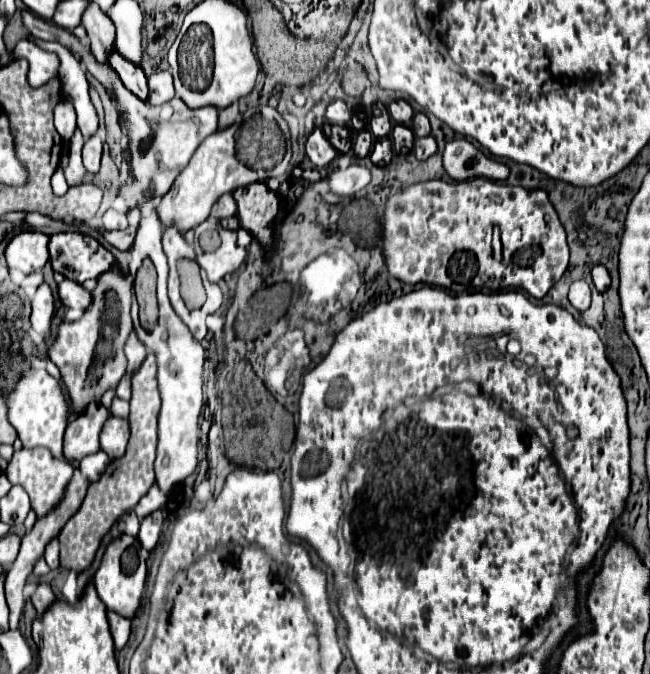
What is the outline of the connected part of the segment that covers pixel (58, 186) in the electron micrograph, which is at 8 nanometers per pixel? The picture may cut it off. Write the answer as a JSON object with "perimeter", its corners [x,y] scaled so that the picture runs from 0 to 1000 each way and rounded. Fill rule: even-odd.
{"perimeter":[[[89,246],[86,255],[83,255],[83,261],[80,261],[80,285],[89,288],[89,291],[95,291],[102,282],[105,282],[105,273],[102,273],[102,264],[98,264],[95,249]]]}

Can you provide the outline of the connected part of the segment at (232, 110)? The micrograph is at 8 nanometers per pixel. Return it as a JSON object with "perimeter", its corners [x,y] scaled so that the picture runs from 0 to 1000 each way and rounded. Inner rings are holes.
{"perimeter":[[[366,154],[351,157],[351,160],[348,160],[348,163],[342,163],[342,166],[338,166],[338,172],[335,172],[335,193],[351,190],[354,184],[363,184],[363,178],[366,178],[366,175],[369,175]]]}

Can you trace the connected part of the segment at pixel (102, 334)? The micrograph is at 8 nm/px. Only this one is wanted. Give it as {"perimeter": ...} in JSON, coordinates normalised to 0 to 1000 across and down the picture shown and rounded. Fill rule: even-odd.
{"perimeter":[[[178,389],[175,404],[160,404],[157,409],[151,409],[151,424],[142,433],[138,457],[120,475],[92,481],[83,507],[74,513],[74,531],[92,549],[92,564],[102,576],[111,611],[126,614],[142,596],[154,596],[157,585],[163,579],[178,579],[182,564],[194,555],[191,510],[203,493],[200,448],[203,448],[203,421],[197,418],[197,409],[188,401],[188,395]],[[154,519],[157,519],[157,546],[154,543],[145,546],[142,540],[148,534],[148,525],[154,525]]]}

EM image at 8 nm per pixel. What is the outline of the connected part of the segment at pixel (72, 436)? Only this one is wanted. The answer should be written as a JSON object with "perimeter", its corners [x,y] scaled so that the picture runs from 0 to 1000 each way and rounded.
{"perimeter":[[[142,599],[126,617],[105,626],[98,644],[98,677],[105,685],[126,682],[135,674],[154,668],[154,638],[166,620],[166,608],[157,599]]]}

